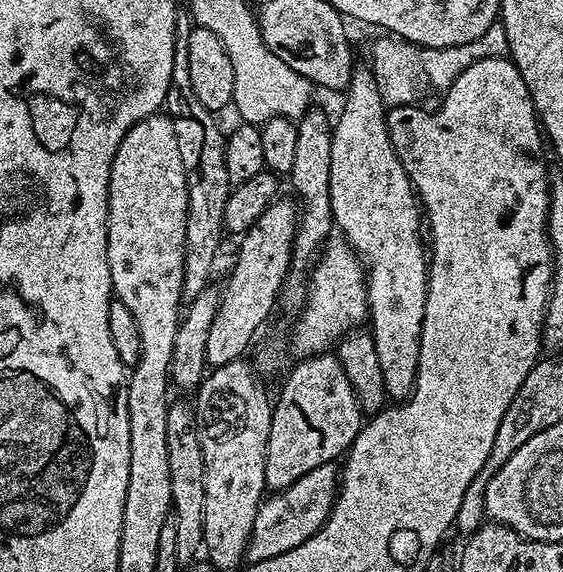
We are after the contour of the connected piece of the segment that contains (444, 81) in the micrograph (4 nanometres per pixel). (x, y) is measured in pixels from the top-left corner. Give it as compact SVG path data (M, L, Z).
M496 22L474 41L457 47L419 47L416 43L406 43L399 37L380 37L372 47L370 66L372 75L376 78L378 93L384 98L389 108L406 107L417 102L420 91L428 87L447 89L455 79L474 61L482 61L490 57L505 58L508 55L508 42L504 24Z

